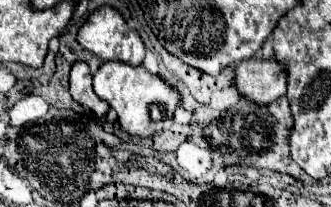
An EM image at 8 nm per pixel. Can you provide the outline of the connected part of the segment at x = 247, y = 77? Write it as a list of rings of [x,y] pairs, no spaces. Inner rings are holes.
[[[250,58],[236,66],[234,84],[240,94],[258,104],[270,104],[286,94],[286,70],[276,60]]]

